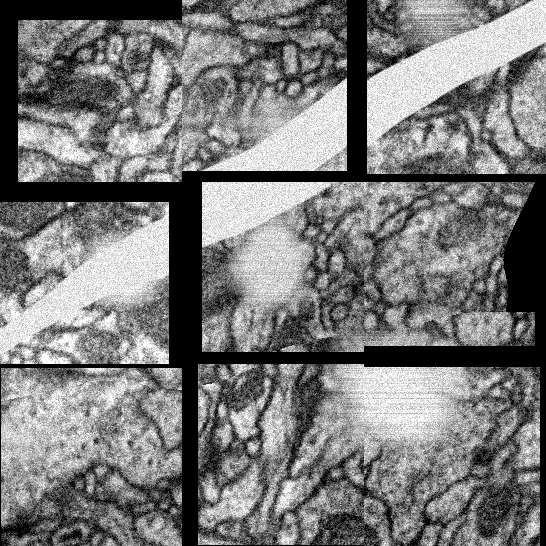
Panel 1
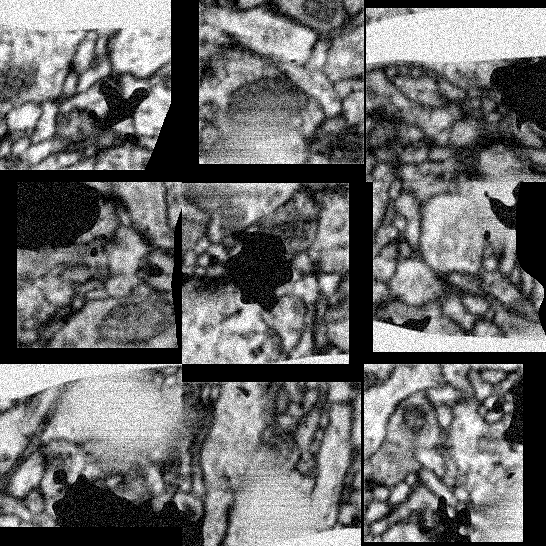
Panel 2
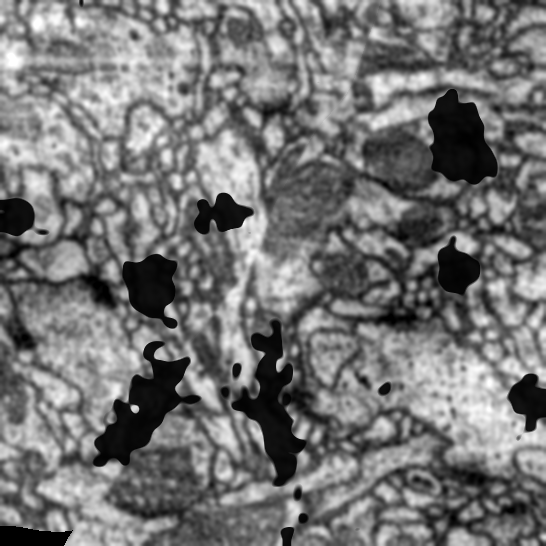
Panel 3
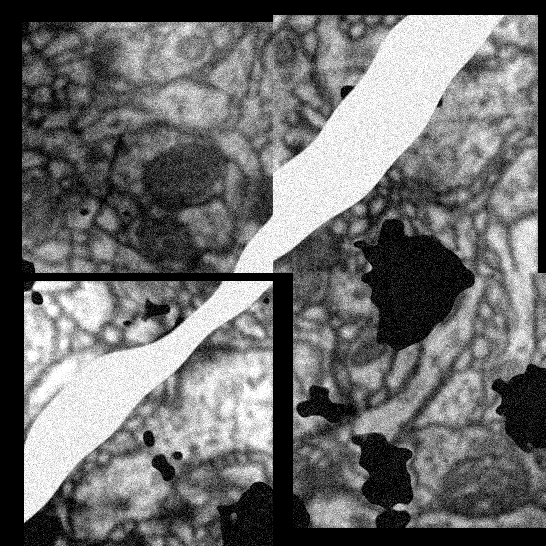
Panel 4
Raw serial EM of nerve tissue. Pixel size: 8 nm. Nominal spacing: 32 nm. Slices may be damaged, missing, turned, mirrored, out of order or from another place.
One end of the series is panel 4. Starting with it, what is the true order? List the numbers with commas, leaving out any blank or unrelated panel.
4, 2, 3, 1

